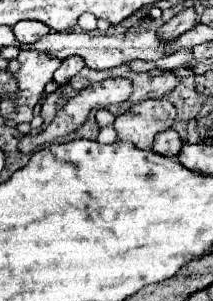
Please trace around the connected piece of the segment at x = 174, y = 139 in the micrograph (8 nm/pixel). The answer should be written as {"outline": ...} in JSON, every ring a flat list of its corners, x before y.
{"outline":[[165,130,157,136,157,142,153,142,153,150,167,154,167,156,177,156,183,148,183,140,175,130]]}

